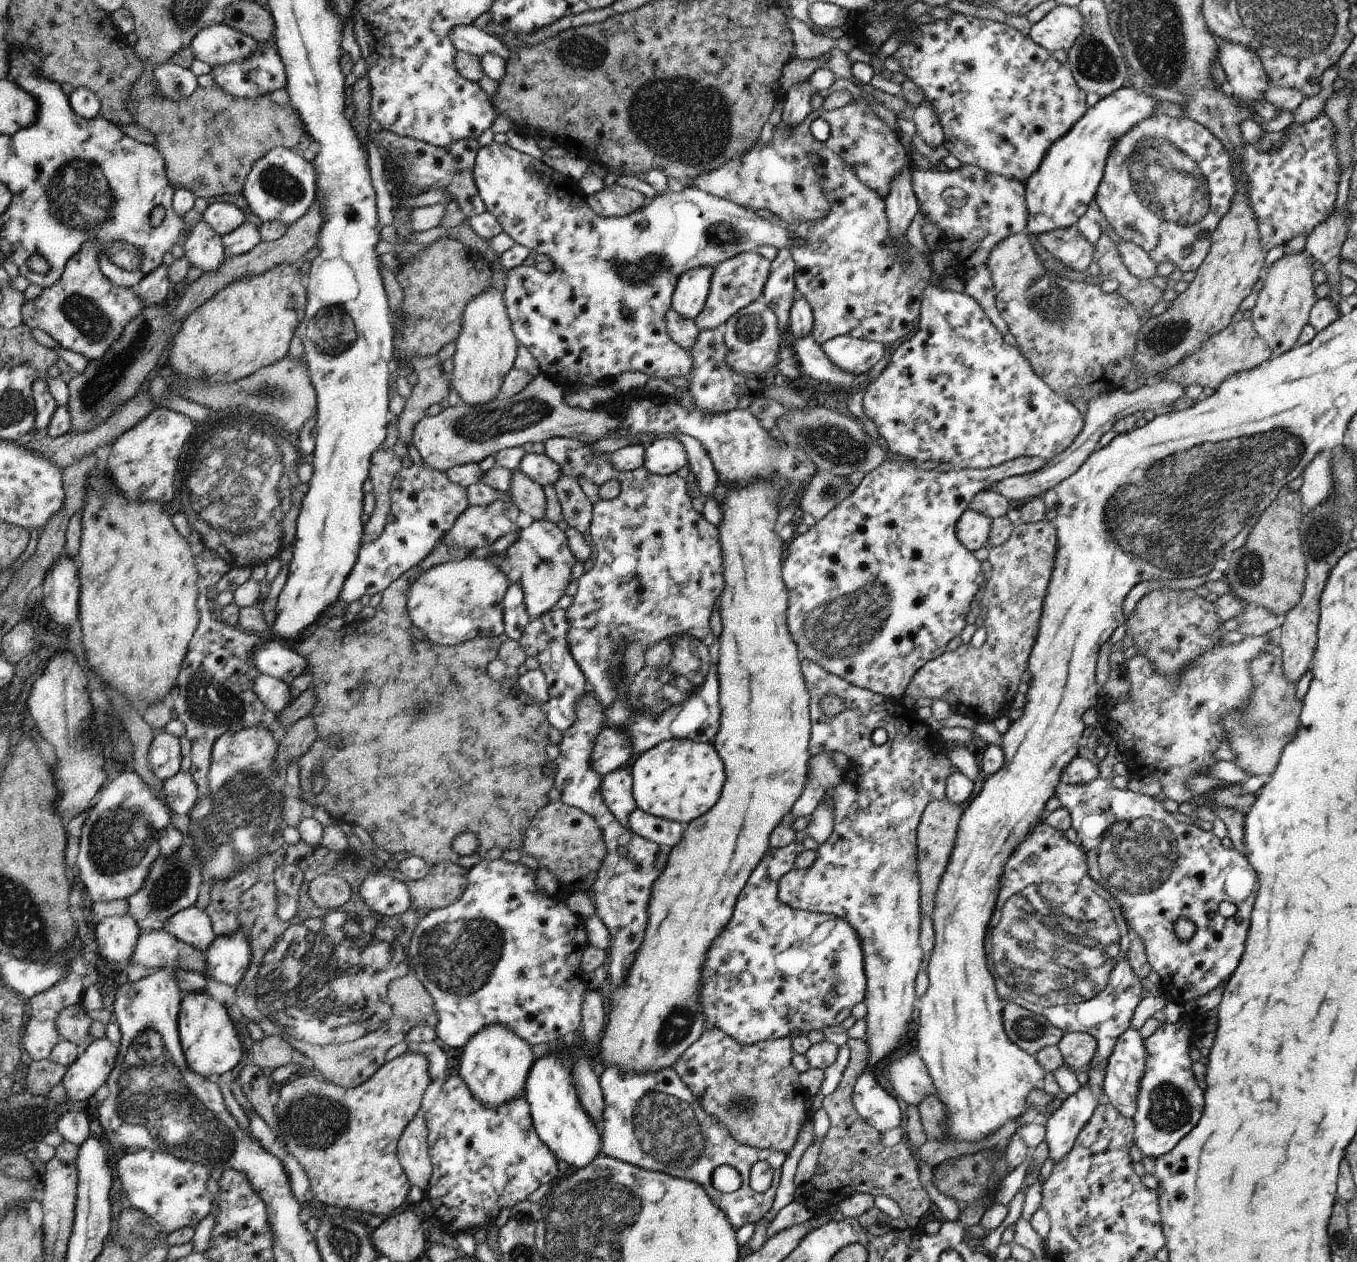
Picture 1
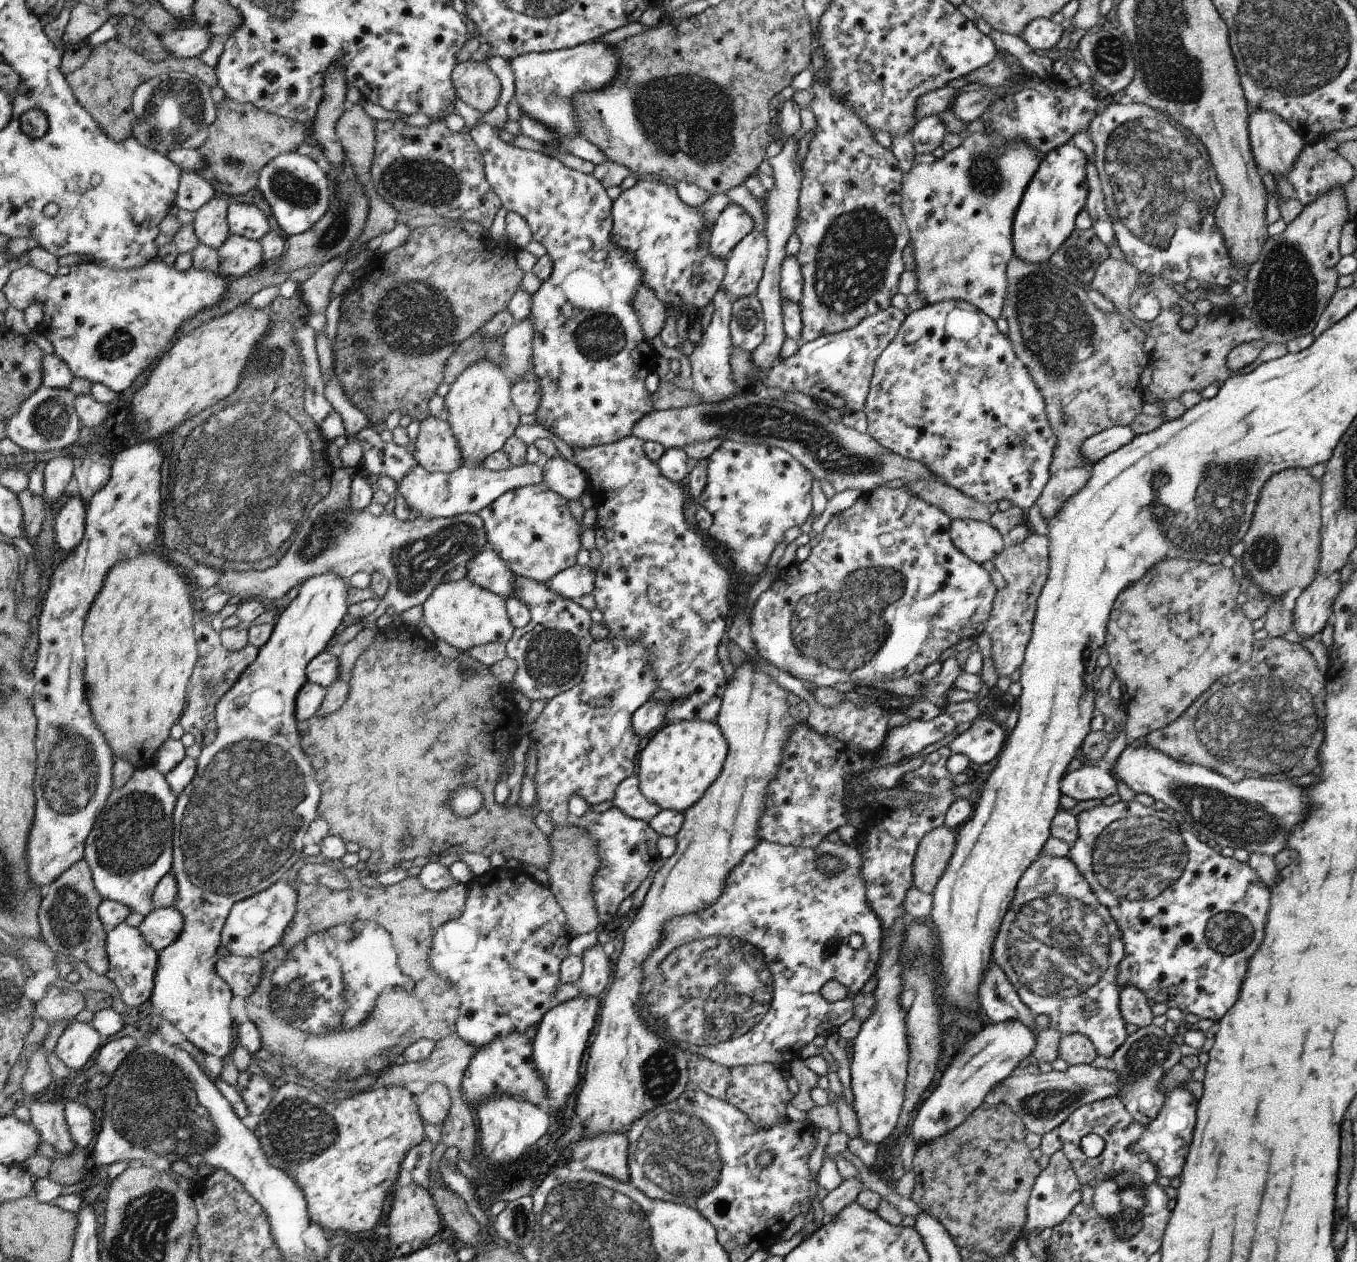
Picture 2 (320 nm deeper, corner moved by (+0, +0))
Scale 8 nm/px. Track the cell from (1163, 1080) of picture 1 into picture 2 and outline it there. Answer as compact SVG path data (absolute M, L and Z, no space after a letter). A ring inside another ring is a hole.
M1182 1084L1171 1090L1166 1096L1163 1109L1147 1126L1140 1140L1132 1145L1135 1153L1146 1153L1157 1168L1160 1176L1169 1179L1180 1177L1186 1162L1190 1144L1192 1144L1192 1128L1197 1118L1198 1101Z

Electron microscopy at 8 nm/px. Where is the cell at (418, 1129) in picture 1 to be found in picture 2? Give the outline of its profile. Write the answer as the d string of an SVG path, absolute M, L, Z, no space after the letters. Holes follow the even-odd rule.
M432 1083L418 1098L422 1118L431 1124L441 1126L451 1107L448 1087L442 1083Z

